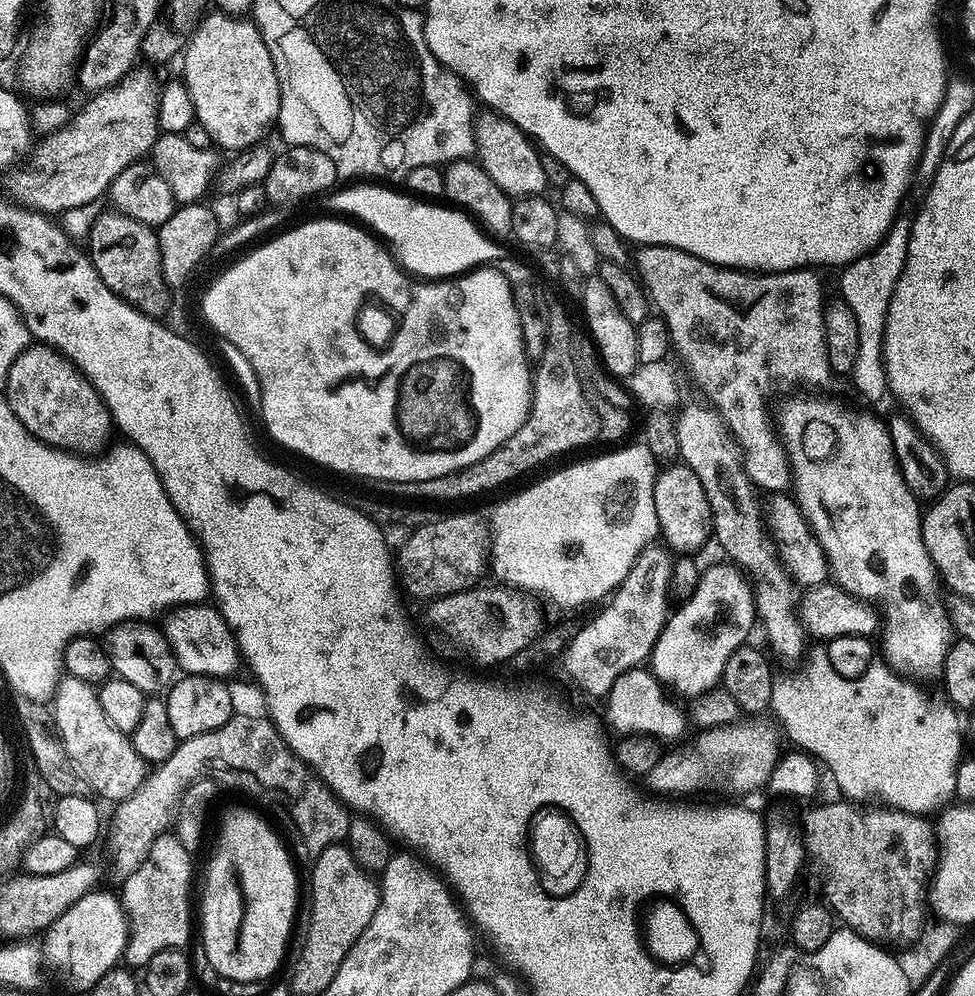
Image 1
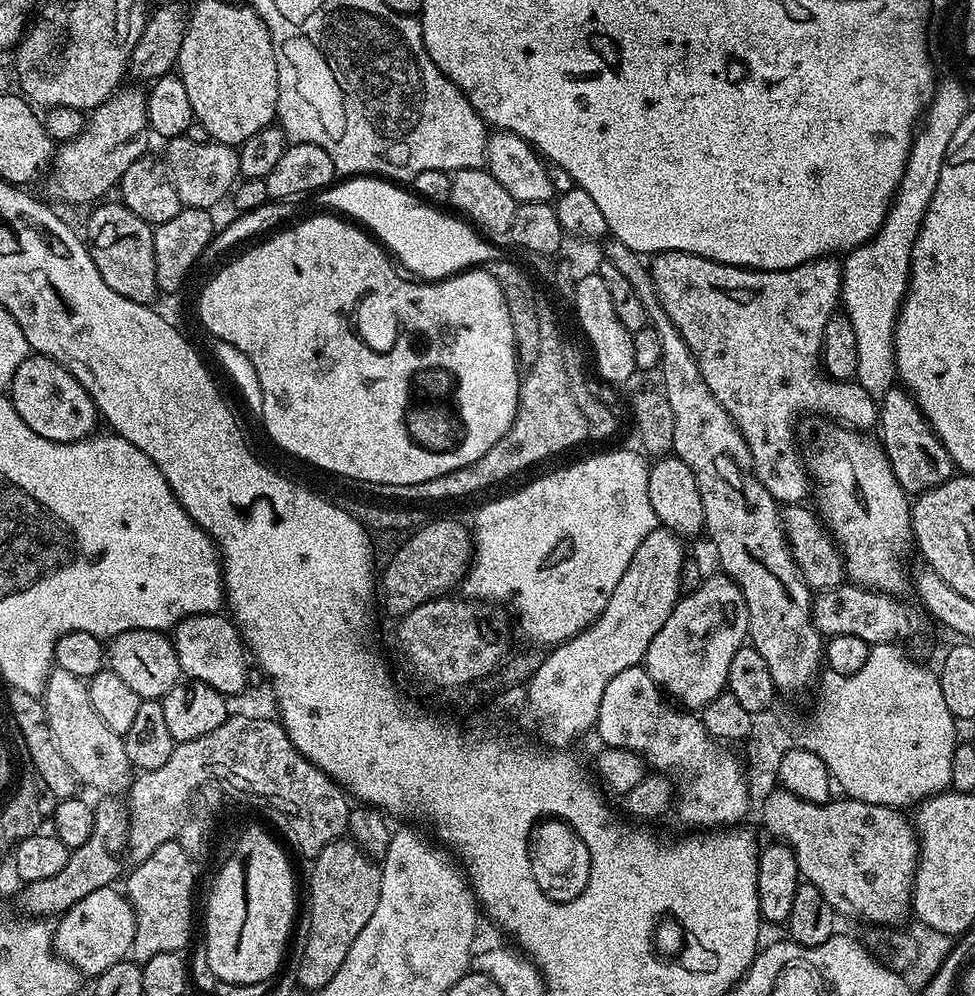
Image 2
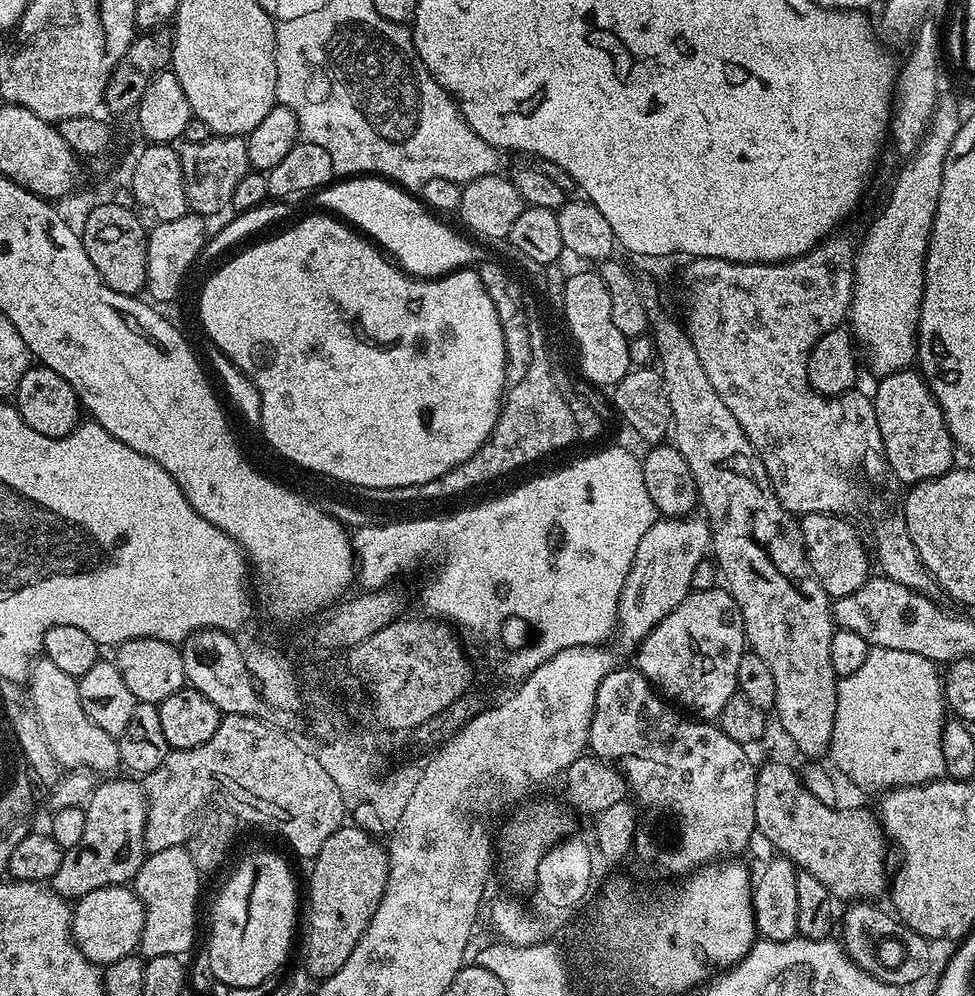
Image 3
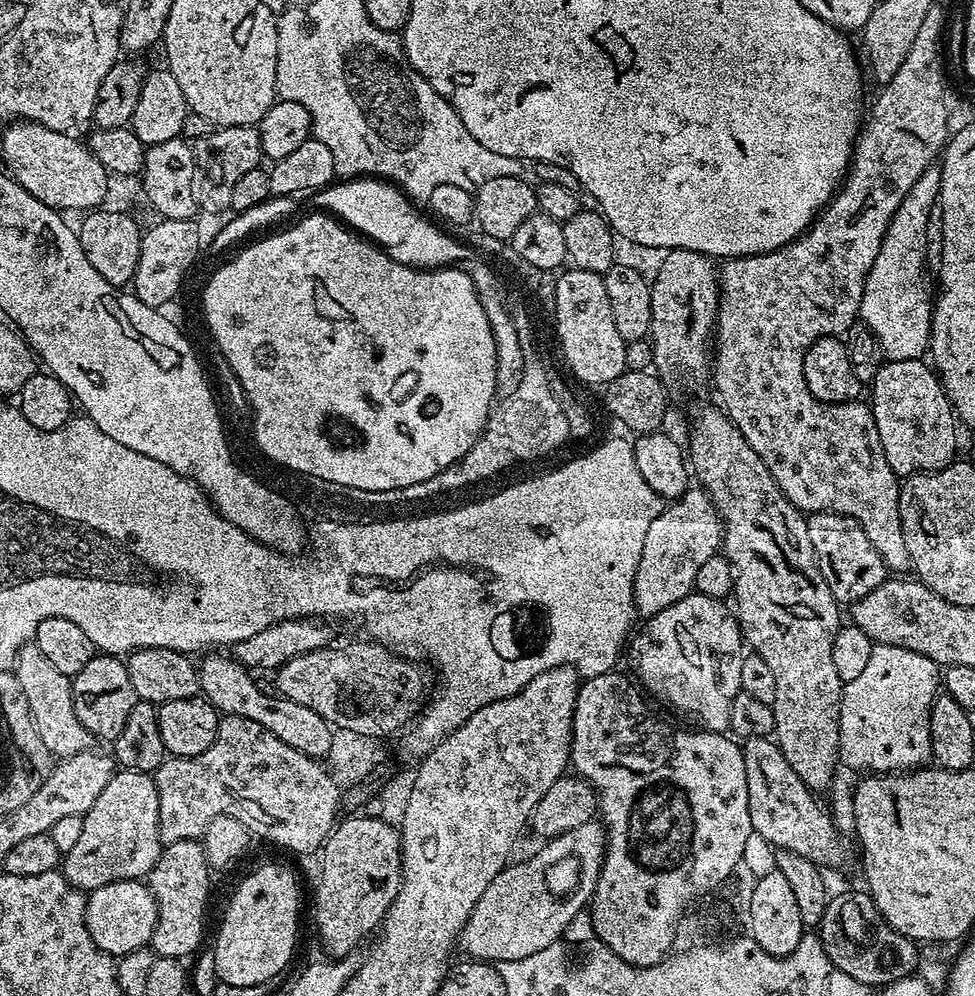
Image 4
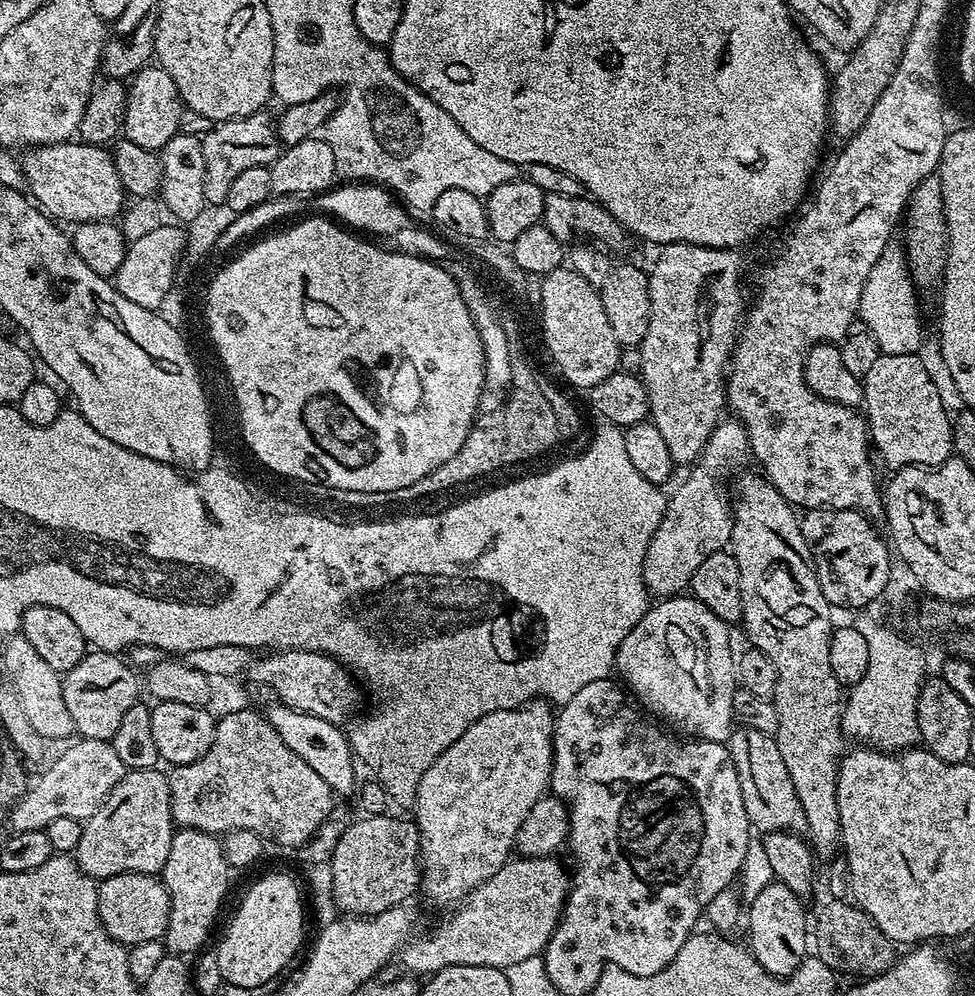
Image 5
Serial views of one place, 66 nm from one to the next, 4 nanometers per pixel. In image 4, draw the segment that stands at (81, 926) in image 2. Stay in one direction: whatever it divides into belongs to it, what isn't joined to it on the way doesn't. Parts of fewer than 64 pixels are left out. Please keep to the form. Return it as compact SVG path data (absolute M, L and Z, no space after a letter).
M138 880L110 882L110 886L102 886L87 893L86 899L85 924L98 950L113 958L119 958L130 954L130 950L151 945L158 906L147 883Z

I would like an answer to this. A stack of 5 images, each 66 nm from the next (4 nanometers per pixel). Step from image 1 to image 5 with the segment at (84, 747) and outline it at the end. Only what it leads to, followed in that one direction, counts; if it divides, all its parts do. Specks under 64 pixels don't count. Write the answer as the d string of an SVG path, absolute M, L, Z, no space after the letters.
M22 634L11 637L10 643L5 645L4 669L5 675L18 690L19 701L30 721L41 739L48 738L56 740L73 735L75 728L70 712L66 710L63 679L61 673L51 669L41 657L38 650Z

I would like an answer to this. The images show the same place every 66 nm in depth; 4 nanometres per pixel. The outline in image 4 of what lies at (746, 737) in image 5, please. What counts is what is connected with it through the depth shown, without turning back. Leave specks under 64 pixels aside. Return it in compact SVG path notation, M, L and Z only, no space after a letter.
M754 736L745 739L742 744L744 761L746 762L746 778L748 782L748 805L750 806L750 822L752 831L757 832L776 850L802 854L802 858L810 858L810 862L821 866L829 864L832 868L840 868L848 860L848 844L836 824L820 809L814 793L798 778L794 766L786 762L779 744L775 739L766 736Z

